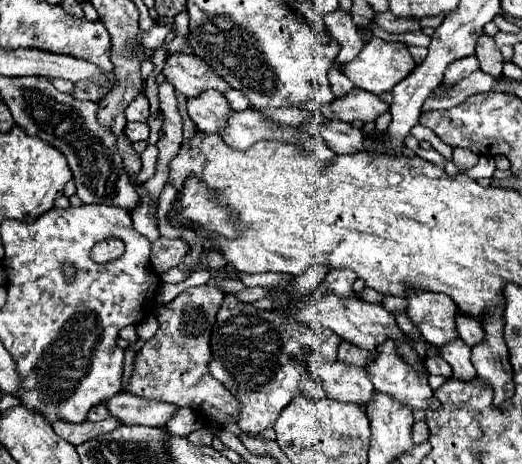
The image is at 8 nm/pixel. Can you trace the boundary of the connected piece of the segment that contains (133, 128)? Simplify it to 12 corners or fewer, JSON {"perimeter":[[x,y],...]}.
{"perimeter":[[127,122],[123,132],[131,142],[147,140],[149,126]]}

